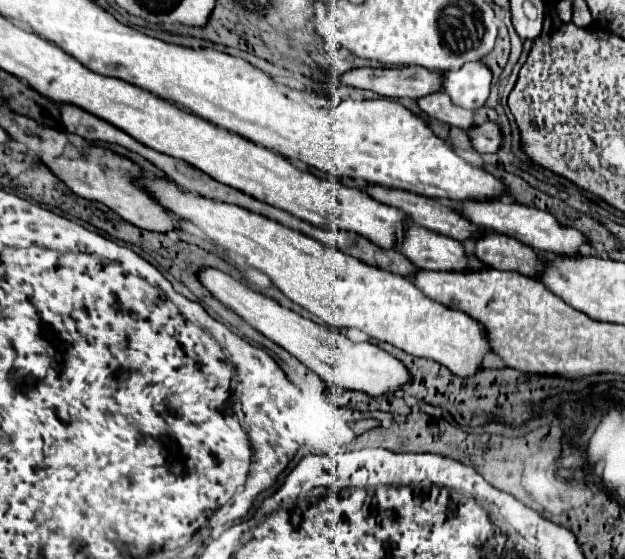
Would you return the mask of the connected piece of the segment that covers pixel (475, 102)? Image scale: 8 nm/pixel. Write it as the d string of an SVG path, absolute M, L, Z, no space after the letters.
M469 62L457 72L443 72L443 78L445 78L443 88L455 104L473 110L485 106L491 86L491 72L485 64Z

